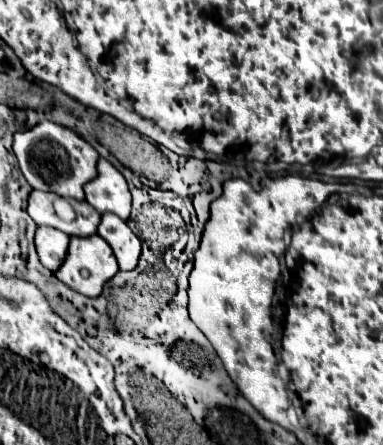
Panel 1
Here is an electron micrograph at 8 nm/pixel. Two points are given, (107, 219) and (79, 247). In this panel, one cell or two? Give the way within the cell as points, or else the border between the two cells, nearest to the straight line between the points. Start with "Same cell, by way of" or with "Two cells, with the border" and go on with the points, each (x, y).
Two cells, with the border (97, 233), (111, 246), (111, 251), (114, 251), (115, 259), (117, 259), (119, 270)

